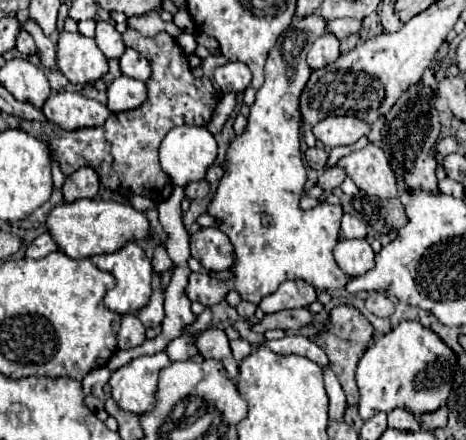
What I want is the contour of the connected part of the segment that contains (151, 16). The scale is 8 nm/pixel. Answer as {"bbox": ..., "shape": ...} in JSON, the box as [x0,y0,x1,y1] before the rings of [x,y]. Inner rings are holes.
{"bbox":[129,10,181,38],"shape":[[[151,10],[143,16],[133,16],[129,18],[129,26],[135,28],[137,32],[141,32],[143,36],[155,36],[157,32],[169,32],[173,38],[177,38],[181,34],[181,28],[177,28],[173,22],[163,22],[159,12]]]}

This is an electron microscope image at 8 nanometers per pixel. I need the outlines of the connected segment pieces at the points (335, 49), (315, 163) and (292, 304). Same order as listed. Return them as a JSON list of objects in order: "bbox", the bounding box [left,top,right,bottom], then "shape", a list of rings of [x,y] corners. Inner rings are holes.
[{"bbox":[307,34,339,70],"shape":[[[325,34],[313,42],[307,54],[307,64],[311,70],[319,70],[335,62],[337,58],[339,58],[339,40],[333,34]]]},{"bbox":[305,146,329,170],"shape":[[[319,146],[307,148],[307,152],[305,152],[305,162],[315,170],[323,170],[327,166],[327,158],[329,158],[329,150],[319,148]]]},{"bbox":[261,280,315,312],"shape":[[[287,280],[275,292],[261,300],[263,312],[279,312],[285,308],[303,308],[315,302],[315,288],[303,280]]]}]

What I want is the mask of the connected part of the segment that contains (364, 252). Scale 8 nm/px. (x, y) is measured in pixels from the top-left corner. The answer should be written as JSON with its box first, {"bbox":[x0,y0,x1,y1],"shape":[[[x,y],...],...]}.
{"bbox":[333,238,375,278],"shape":[[[363,238],[361,240],[339,240],[333,254],[335,254],[335,262],[339,264],[339,268],[351,278],[363,276],[375,266],[373,248]]]}

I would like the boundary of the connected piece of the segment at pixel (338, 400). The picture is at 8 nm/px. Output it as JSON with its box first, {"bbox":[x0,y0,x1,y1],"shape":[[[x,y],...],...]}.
{"bbox":[323,366,345,420],"shape":[[[323,366],[323,378],[325,378],[327,396],[329,396],[329,416],[335,420],[341,420],[345,414],[345,394],[341,390],[341,384],[329,366]]]}

